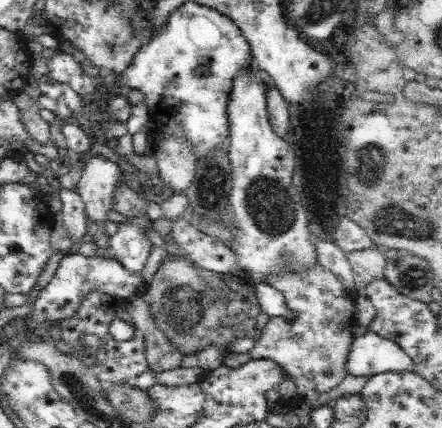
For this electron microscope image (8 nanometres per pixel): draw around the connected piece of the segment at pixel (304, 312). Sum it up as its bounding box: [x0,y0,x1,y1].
[248,264,356,405]

